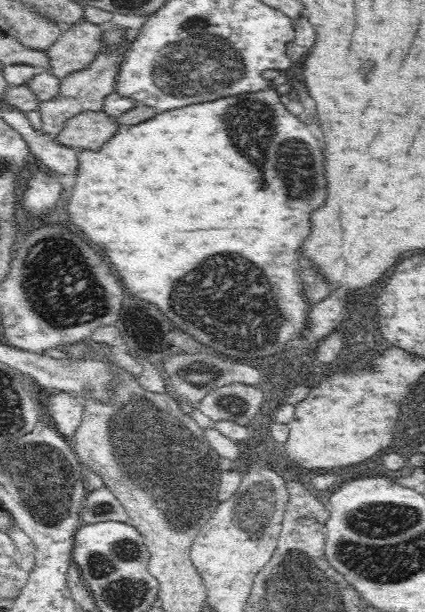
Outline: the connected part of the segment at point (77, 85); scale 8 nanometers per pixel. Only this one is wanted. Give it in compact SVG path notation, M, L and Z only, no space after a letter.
M130 36L127 38L120 44L103 45L97 55L83 69L73 70L60 79L60 91L57 97L40 102L37 110L43 123L42 130L47 135L55 139L61 133L65 121L75 117L75 114L80 111L102 109L104 97L115 91L118 71L131 42Z

